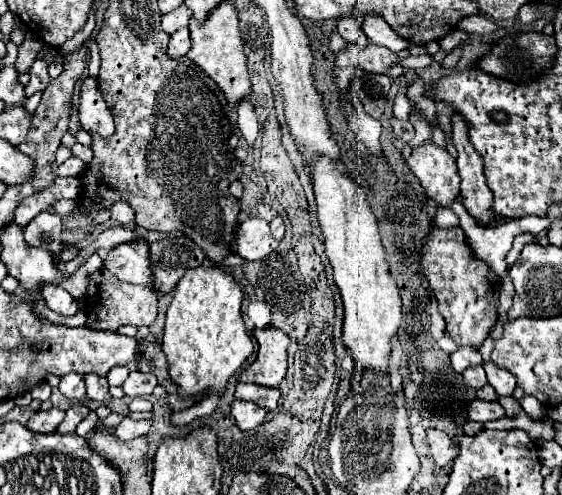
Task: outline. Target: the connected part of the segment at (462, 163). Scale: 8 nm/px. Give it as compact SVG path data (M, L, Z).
M453 113L451 125L453 125L453 143L457 147L457 167L461 175L463 205L481 225L499 223L497 215L491 209L493 193L487 187L483 175L483 157L477 153L477 149L473 149L469 141L469 127L465 125L465 119L459 117L459 113Z

